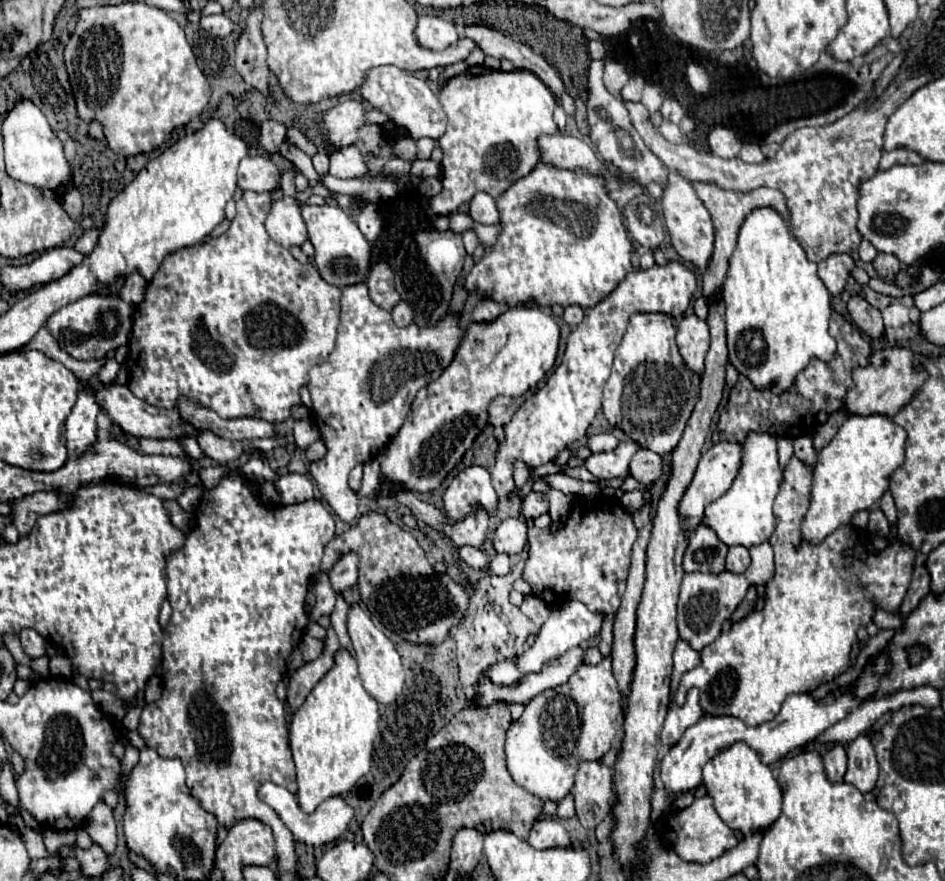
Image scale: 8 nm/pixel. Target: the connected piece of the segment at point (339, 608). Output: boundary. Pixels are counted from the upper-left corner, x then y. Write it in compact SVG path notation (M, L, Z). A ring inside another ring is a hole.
M337 593L335 609L333 609L333 613L331 613L331 625L333 625L333 629L335 629L335 631L337 631L337 635L339 635L339 643L341 643L345 649L349 649L349 651L353 653L353 649L351 649L351 641L349 641L349 635L347 635L347 629L345 629L347 609L349 609L349 605L345 603L343 595L341 595L341 593Z

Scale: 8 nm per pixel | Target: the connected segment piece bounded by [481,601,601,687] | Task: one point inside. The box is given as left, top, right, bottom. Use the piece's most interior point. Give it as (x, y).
(568, 625)

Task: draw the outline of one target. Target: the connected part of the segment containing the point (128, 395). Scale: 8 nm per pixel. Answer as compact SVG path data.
M93 383L93 393L95 393L95 401L97 405L107 413L107 417L119 425L125 433L135 435L135 437L151 437L151 439L177 439L183 435L197 435L197 431L185 423L179 415L179 411L175 409L159 409L153 407L141 399L137 399L127 385L117 385L117 383Z

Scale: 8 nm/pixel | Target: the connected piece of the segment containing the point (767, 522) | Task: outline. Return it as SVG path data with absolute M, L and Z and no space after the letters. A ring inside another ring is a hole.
M749 431L743 441L739 473L725 495L705 507L705 525L709 525L725 545L757 545L771 537L775 529L773 499L779 491L783 471L777 461L777 439L769 433Z

